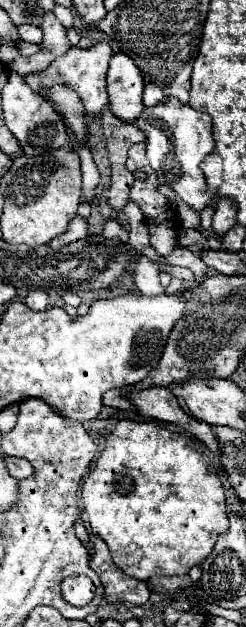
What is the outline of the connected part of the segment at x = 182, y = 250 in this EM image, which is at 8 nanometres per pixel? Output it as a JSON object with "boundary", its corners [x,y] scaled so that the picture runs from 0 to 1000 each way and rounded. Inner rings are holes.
{"boundary":[[[715,394],[691,407],[675,407],[667,410],[675,413],[675,419],[691,419],[691,423],[732,423],[732,426],[764,426],[789,435],[797,445],[813,442],[813,439],[829,439],[837,435],[837,419],[797,407],[797,404],[780,404],[772,397],[756,397],[756,394]]]}

